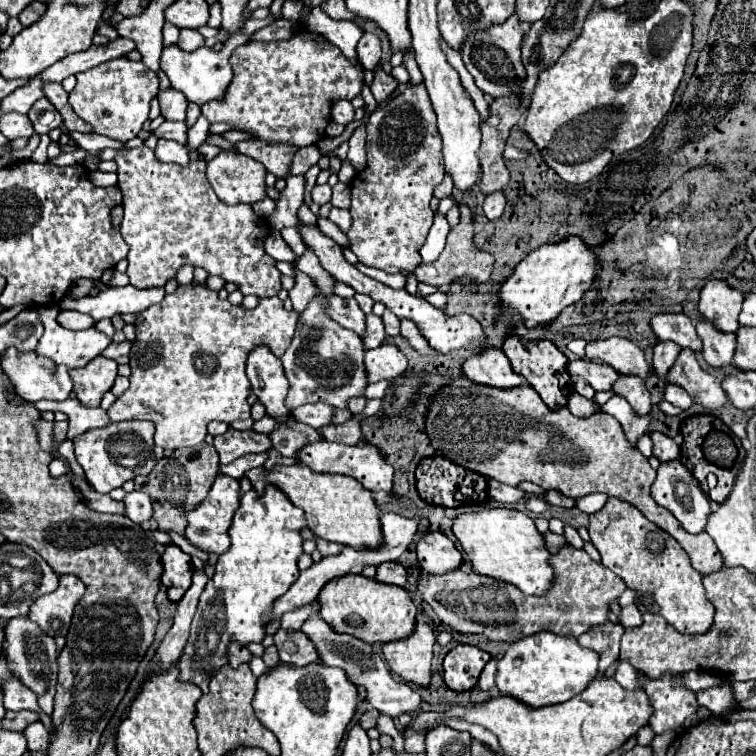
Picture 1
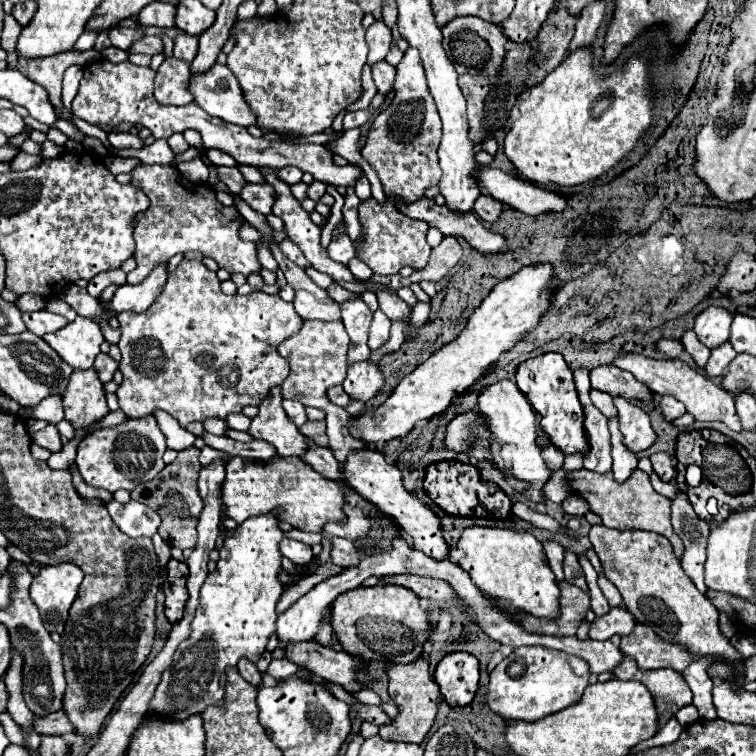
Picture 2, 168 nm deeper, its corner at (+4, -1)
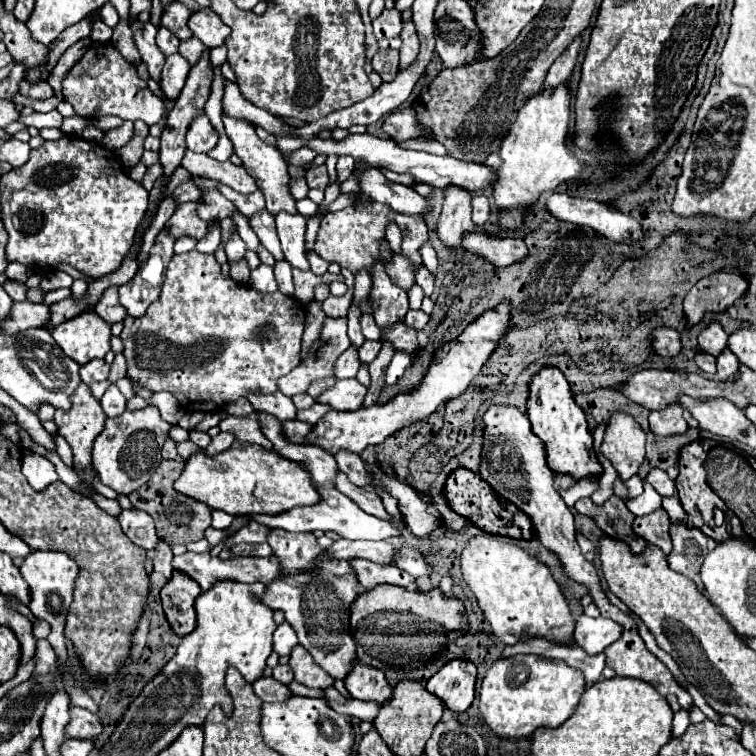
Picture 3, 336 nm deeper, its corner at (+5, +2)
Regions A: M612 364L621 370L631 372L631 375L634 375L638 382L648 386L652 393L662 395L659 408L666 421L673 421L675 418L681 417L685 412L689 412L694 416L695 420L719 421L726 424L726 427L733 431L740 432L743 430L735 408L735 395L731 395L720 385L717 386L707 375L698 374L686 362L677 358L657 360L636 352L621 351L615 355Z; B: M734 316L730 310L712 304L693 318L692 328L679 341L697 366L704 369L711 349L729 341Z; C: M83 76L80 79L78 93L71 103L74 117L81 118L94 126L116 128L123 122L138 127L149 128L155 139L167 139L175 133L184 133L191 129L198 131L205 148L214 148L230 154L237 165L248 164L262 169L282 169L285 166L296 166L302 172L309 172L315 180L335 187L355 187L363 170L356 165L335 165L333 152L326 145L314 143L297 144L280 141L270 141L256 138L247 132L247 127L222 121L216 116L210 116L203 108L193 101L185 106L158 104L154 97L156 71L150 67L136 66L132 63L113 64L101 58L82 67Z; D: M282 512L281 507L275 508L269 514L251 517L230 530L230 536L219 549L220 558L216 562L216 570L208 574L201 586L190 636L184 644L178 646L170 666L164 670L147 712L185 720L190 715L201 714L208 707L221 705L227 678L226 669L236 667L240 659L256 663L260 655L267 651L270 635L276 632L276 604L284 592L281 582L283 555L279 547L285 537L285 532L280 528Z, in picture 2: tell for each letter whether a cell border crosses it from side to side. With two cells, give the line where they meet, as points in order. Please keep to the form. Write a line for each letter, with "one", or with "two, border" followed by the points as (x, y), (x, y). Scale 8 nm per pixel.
A: two, border (662, 395), (673, 395), (683, 403), (687, 411)
B: two, border (692, 328), (694, 334), (710, 349)
C: one
D: one

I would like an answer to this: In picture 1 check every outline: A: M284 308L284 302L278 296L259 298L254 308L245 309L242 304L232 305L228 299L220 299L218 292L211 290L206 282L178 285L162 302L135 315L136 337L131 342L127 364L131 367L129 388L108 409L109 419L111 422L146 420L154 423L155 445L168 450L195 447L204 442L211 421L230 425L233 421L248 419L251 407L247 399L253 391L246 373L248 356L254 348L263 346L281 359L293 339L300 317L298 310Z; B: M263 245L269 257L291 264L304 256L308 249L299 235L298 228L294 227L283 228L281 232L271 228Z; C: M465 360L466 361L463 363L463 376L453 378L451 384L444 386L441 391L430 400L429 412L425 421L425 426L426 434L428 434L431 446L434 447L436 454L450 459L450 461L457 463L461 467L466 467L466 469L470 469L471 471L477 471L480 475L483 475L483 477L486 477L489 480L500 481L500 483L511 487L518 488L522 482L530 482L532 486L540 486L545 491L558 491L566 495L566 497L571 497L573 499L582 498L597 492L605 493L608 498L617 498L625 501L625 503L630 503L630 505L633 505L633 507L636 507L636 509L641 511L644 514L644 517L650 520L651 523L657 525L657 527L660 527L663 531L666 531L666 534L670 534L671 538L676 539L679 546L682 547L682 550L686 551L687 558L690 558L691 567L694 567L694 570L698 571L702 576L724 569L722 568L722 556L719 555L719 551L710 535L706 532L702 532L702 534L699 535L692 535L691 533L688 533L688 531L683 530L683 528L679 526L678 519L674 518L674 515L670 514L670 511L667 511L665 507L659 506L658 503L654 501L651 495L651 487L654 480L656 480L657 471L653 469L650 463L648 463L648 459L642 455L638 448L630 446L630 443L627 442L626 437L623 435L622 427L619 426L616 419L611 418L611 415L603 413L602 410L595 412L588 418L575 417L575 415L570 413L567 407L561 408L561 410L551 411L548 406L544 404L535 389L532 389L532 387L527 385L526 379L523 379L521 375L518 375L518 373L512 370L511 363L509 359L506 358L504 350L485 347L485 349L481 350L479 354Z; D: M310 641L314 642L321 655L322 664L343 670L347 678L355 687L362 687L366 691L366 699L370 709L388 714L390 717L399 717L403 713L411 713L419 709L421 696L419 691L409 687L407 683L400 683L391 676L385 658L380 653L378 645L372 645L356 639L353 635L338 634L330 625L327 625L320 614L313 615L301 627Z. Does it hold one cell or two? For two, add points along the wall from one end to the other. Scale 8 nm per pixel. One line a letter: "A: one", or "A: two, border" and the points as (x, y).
A: one
B: two, border (281, 232), (283, 240), (296, 258)
C: two, border (463, 376), (478, 385), (493, 386), (497, 389), (511, 389), (515, 386), (526, 385)
D: one

